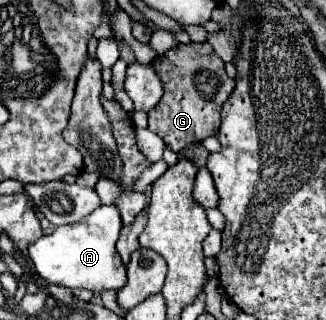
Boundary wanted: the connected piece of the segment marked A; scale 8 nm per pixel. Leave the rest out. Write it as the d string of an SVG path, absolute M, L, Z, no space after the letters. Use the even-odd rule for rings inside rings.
M100 205L96 211L86 215L86 219L70 225L60 225L52 233L42 235L30 243L28 251L34 267L42 279L60 287L82 287L94 293L104 289L120 289L126 283L126 269L116 253L116 241L122 229L120 211L116 205Z

